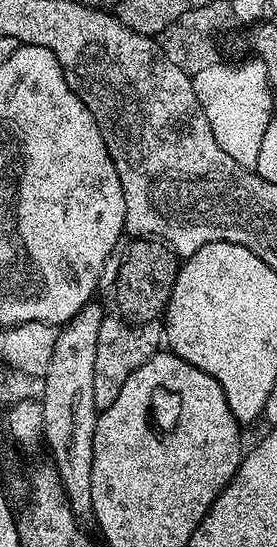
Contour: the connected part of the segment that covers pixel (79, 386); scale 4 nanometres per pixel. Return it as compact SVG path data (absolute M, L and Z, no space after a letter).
M89 303L68 320L56 334L54 355L50 355L50 367L44 372L44 420L43 444L48 444L51 464L60 476L64 494L77 518L87 518L92 511L90 499L90 475L94 463L94 427L98 411L94 407L94 359L98 352L98 330L102 327L106 310L97 303Z

